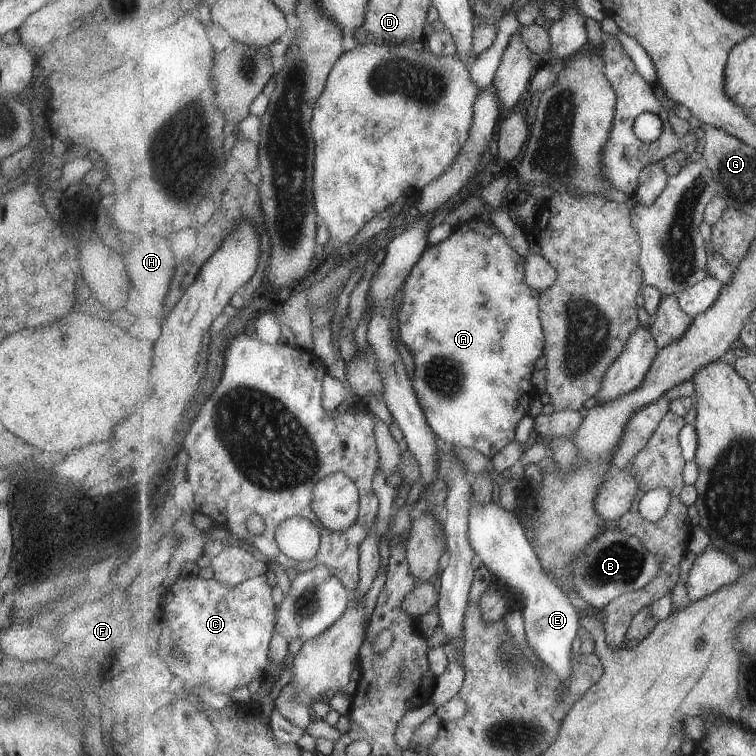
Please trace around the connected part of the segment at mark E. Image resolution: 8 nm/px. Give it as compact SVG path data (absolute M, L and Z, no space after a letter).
M475 494L469 500L469 542L478 561L490 569L494 584L503 584L523 592L523 619L525 639L540 660L560 676L560 691L566 691L566 682L573 670L573 652L579 634L578 609L571 604L562 588L543 570L533 544L523 530L518 513L491 502L477 502Z

